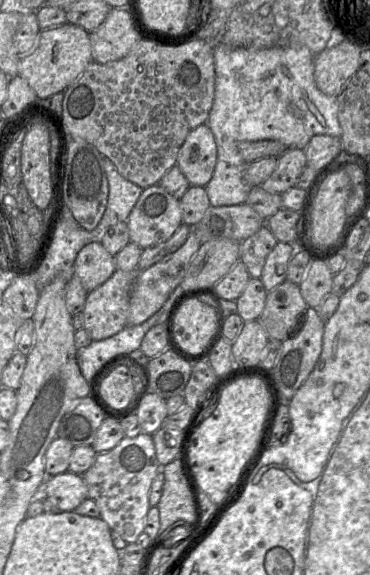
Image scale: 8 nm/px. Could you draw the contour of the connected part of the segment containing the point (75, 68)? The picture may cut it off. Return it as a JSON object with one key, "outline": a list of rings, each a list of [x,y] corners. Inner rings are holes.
{"outline":[[[64,23],[41,30],[36,46],[20,59],[19,74],[35,91],[38,100],[64,92],[93,61],[90,33],[82,27]]]}

